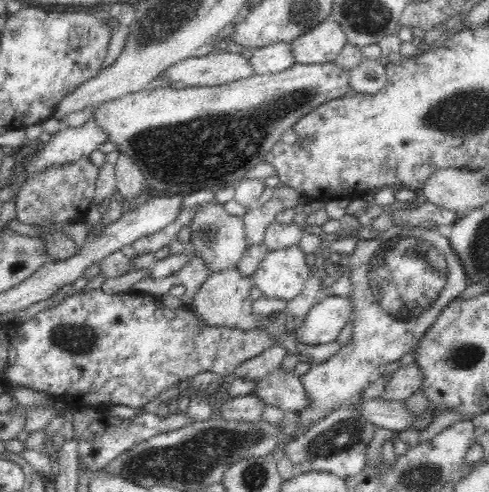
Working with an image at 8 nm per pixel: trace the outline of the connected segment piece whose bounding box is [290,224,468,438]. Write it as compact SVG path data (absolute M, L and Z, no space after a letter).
M393 224L388 230L379 232L376 238L359 239L346 263L350 268L353 286L350 299L355 306L352 340L340 347L326 362L312 364L310 370L300 376L309 404L290 414L297 417L297 430L292 438L304 436L312 426L316 426L315 422L324 420L328 414L354 400L372 382L378 366L400 361L405 354L414 352L424 333L436 322L441 310L456 300L468 286L464 267L452 251L448 237L430 227L398 228Z

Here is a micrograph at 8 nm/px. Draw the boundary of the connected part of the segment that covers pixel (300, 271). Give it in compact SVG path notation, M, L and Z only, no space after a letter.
M298 245L268 251L252 277L262 296L286 302L296 298L310 274L304 255Z

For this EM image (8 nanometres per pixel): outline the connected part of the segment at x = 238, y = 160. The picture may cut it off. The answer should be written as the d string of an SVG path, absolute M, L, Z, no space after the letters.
M335 61L312 64L294 63L290 66L290 68L286 68L286 70L282 70L282 72L276 74L252 75L248 76L248 78L243 78L234 82L227 82L220 86L184 86L181 89L174 89L171 86L160 86L153 89L147 88L145 91L125 94L123 97L115 98L110 102L105 102L96 106L92 119L96 121L98 129L106 133L106 141L115 144L120 154L126 155L134 161L134 165L143 175L146 186L154 186L154 178L156 178L156 180L158 180L158 184L162 184L162 188L166 188L166 186L168 186L168 190L172 190L172 192L176 192L174 188L184 188L184 192L188 192L188 188L190 188L190 190L208 188L208 190L217 191L221 187L235 185L242 181L246 172L252 170L254 166L258 166L260 162L265 162L265 156L269 150L272 150L274 142L278 142L282 133L285 130L290 129L290 126L292 126L296 120L303 117L304 114L312 112L316 106L320 106L320 104L324 104L324 102L346 96L352 89L350 83L349 71L340 68Z

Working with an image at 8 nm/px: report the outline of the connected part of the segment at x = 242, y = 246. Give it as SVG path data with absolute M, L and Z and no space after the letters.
M206 201L198 204L198 210L194 212L192 220L188 222L187 231L190 232L187 250L192 260L194 257L202 259L202 263L208 269L208 276L212 273L236 269L245 250L249 248L245 237L243 219L240 215L230 215L223 204L216 201Z

